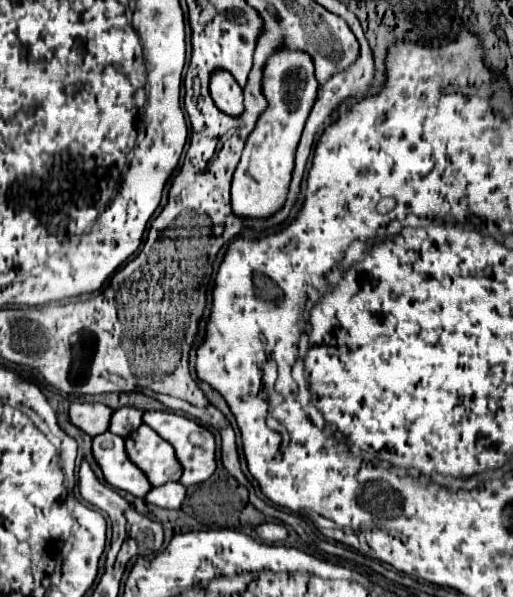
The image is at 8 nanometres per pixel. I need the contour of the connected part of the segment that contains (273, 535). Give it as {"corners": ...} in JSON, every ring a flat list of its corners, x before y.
{"corners":[[265,522,265,524,257,526,255,532,259,534,259,538,261,538,263,542,271,542,271,544,283,542,283,540,289,536,287,528,285,528,283,524,279,524,279,522]]}

